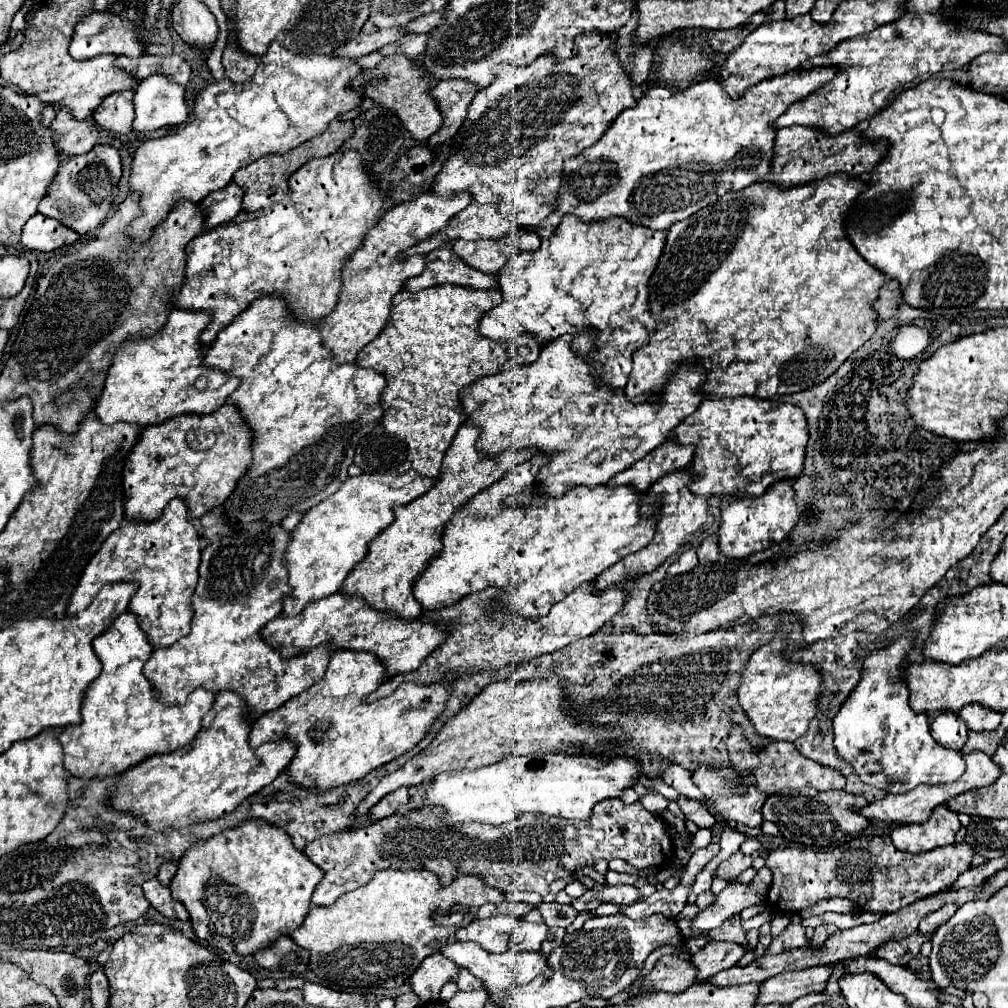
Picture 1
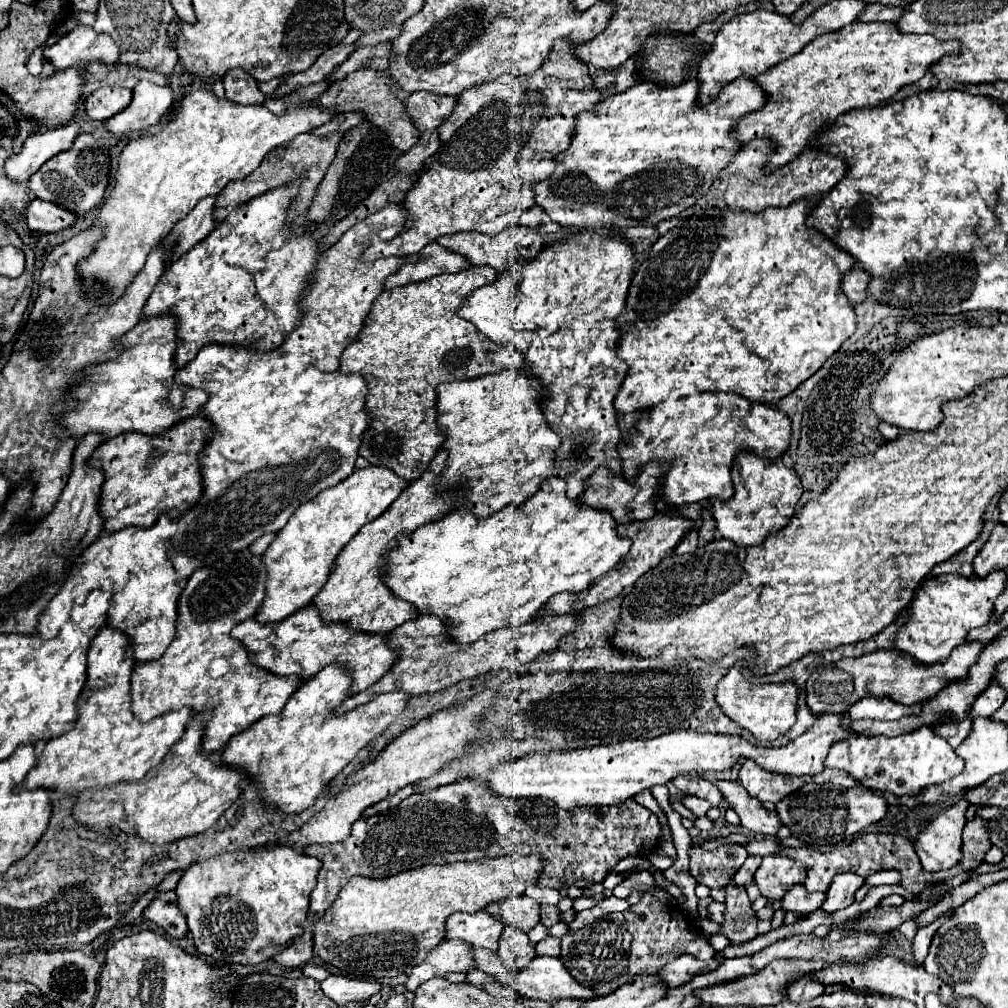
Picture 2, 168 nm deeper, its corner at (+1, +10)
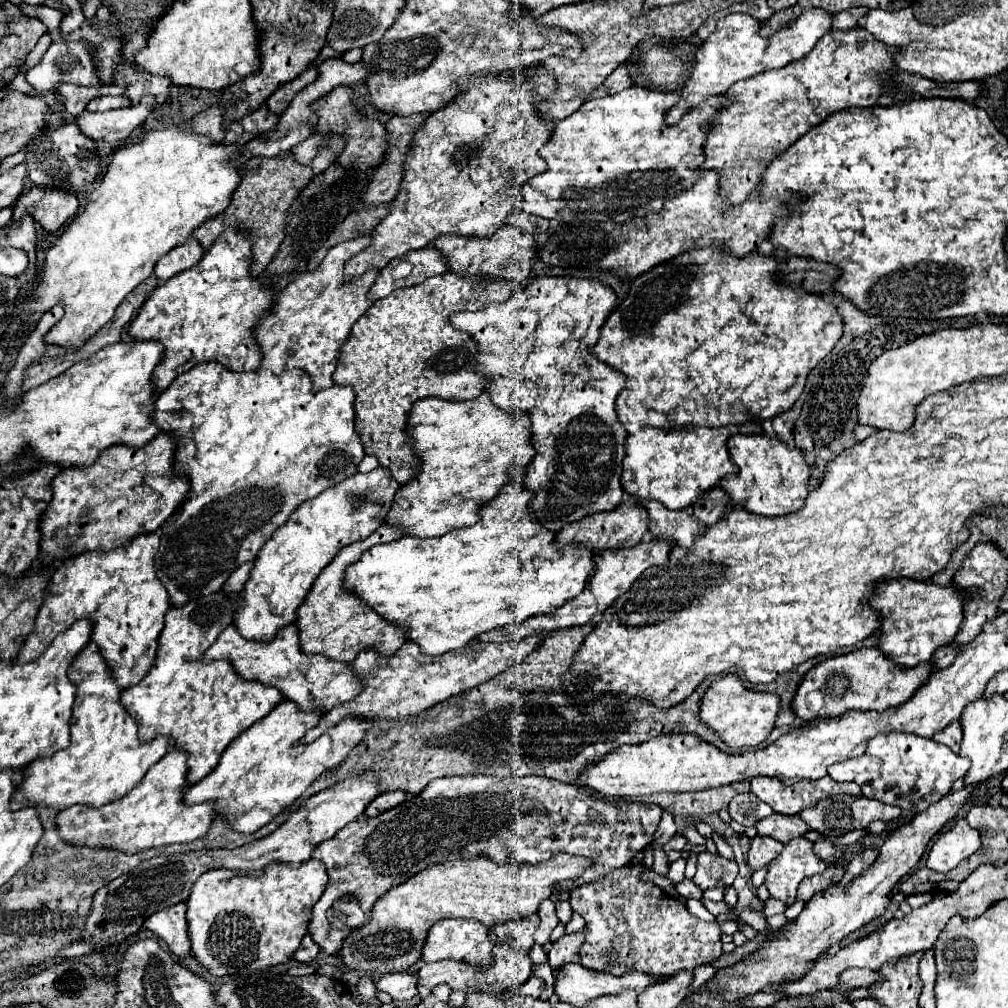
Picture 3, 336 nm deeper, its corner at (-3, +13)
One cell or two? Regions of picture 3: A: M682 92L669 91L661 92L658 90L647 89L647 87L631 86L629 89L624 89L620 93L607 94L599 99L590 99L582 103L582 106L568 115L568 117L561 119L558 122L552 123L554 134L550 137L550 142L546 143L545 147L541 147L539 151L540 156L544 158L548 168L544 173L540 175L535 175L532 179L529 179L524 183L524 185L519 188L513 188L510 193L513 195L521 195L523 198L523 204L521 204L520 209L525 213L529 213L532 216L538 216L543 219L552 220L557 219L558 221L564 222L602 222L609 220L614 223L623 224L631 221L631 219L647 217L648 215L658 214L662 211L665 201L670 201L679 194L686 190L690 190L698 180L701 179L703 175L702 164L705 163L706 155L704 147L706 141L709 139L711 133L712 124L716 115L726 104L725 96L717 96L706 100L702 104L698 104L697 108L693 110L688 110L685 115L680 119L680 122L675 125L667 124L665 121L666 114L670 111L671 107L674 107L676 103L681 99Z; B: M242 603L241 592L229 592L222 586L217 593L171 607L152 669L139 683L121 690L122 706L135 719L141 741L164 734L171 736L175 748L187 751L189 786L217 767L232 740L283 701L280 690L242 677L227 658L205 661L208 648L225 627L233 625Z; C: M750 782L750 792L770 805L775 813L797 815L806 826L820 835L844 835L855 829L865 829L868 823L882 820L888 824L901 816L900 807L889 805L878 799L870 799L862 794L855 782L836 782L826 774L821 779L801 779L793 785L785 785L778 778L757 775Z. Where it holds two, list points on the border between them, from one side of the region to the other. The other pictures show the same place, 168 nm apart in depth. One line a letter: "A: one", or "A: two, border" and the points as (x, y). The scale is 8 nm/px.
A: one
B: one
C: two, border (861, 794), (837, 793), (827, 795), (796, 814)

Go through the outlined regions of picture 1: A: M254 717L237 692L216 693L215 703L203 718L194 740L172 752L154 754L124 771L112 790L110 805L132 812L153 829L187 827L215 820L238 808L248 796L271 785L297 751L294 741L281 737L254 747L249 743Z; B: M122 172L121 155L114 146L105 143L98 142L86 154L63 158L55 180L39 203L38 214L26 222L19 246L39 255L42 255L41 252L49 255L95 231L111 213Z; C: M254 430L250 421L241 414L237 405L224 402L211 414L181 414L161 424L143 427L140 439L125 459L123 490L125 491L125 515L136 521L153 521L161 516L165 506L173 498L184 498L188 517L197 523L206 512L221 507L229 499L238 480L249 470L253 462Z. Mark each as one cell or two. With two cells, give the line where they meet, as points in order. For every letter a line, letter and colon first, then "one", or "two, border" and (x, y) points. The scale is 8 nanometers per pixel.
A: one
B: two, border (38, 213), (40, 212), (57, 219), (81, 235)
C: one

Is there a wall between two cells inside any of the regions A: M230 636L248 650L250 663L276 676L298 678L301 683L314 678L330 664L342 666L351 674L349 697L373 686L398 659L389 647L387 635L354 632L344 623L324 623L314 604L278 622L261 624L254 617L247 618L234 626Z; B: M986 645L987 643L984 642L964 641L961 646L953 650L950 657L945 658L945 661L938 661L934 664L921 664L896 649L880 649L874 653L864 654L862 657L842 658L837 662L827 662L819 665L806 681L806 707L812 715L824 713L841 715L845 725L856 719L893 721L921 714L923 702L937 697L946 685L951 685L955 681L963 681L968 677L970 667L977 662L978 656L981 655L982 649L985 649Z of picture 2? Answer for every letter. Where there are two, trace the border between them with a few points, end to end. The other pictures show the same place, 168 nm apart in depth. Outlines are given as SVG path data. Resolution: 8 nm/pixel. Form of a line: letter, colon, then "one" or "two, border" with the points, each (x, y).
A: one
B: two, border (920, 705), (904, 705), (889, 697), (865, 695), (855, 701), (841, 715)

